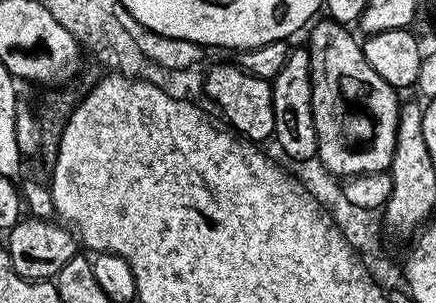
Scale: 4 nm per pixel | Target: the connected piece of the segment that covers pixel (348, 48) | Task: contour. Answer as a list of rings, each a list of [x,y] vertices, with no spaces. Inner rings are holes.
[[[324,21],[309,35],[307,50],[313,74],[313,120],[317,134],[317,154],[323,166],[334,177],[373,175],[388,172],[397,140],[399,114],[398,92],[390,83],[383,81],[371,65],[367,65],[364,46],[353,40],[348,26]]]

